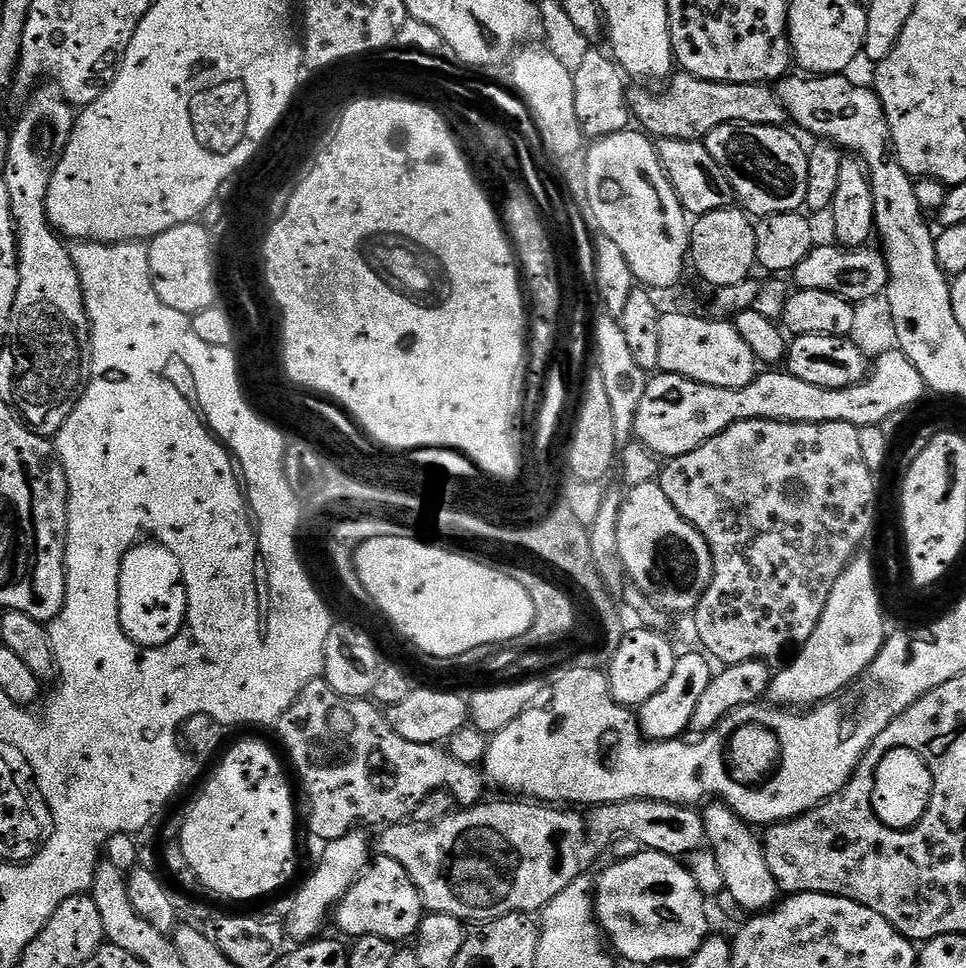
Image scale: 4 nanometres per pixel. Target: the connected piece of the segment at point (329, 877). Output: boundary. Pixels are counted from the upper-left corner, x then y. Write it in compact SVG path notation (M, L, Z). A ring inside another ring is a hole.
M353 830L347 836L337 840L327 841L323 845L324 853L320 856L320 865L312 872L312 877L300 888L300 893L292 900L292 909L286 919L286 932L296 942L307 942L317 939L320 927L329 923L334 909L344 895L351 888L358 877L364 875L365 868L369 867L370 840L363 836L363 831Z

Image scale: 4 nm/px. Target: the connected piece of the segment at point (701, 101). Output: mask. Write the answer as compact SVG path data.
M676 74L663 85L661 92L651 92L651 87L636 86L628 93L628 107L633 121L649 137L669 140L699 140L710 135L723 124L771 124L780 126L788 120L788 111L776 97L775 87L767 84L719 84L697 76Z

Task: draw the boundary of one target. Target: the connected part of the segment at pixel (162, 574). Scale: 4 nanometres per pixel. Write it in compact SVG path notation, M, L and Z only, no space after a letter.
M159 542L136 544L122 558L122 570L118 578L118 618L126 638L139 648L161 648L179 637L184 629L188 613L188 588L184 585L184 565L180 559Z

